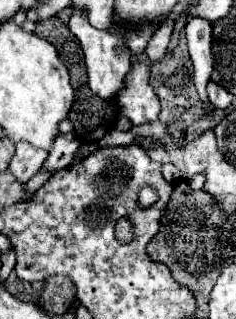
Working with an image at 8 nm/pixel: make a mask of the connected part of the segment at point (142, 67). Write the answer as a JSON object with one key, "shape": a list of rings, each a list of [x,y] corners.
{"shape":[[[137,60],[131,66],[131,74],[127,74],[123,94],[119,94],[117,98],[121,114],[131,118],[133,124],[145,124],[157,120],[159,116],[159,98],[149,84],[149,74],[149,66]]]}

